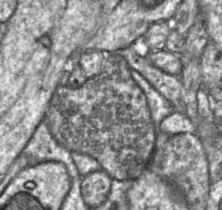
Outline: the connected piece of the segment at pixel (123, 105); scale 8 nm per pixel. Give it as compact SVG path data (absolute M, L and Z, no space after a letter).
M105 54L100 72L80 88L59 85L54 91L43 120L54 139L70 152L78 152L96 159L102 169L119 181L135 180L149 166L155 150L157 129L152 122L150 110L143 91L133 80L126 60L117 54Z

